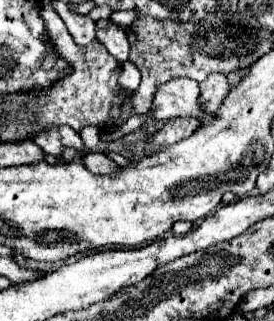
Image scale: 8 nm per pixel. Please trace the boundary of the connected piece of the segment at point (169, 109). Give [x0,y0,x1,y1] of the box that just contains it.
[150,78,212,122]

